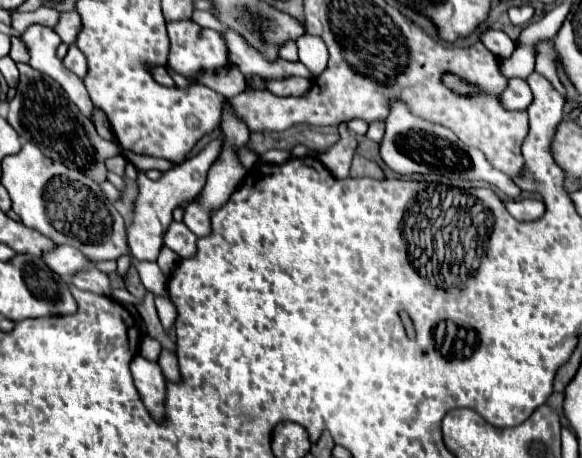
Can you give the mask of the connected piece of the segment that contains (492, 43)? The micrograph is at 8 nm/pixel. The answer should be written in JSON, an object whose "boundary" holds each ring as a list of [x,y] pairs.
{"boundary":[[[487,29],[481,33],[482,43],[497,57],[509,58],[515,50],[514,41],[503,31]]]}

